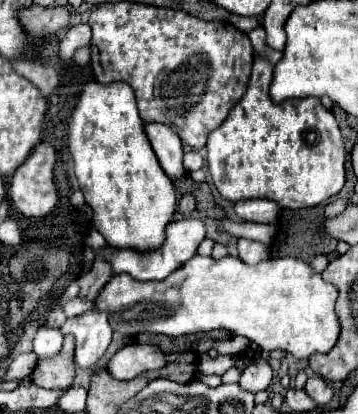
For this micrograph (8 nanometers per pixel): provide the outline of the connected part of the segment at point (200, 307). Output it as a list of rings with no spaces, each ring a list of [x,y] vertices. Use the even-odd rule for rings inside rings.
[[[196,254],[192,260],[188,260],[188,264],[160,282],[138,282],[124,272],[120,276],[112,276],[112,280],[96,296],[96,310],[106,310],[112,330],[126,336],[136,336],[138,332],[184,336],[226,328],[232,334],[250,338],[266,352],[280,348],[294,354],[296,358],[308,358],[314,352],[330,352],[338,340],[340,326],[334,314],[336,298],[336,286],[324,282],[322,276],[312,272],[306,262],[296,258],[272,258],[252,266],[234,256],[214,260],[212,256]]]

